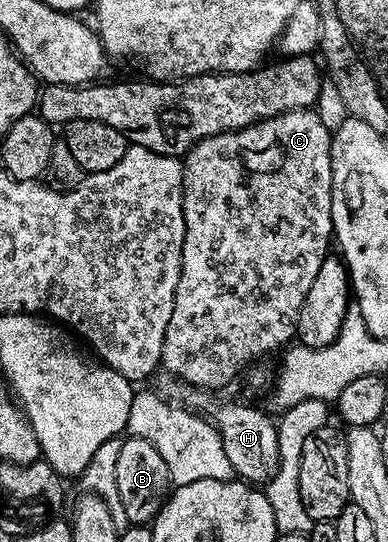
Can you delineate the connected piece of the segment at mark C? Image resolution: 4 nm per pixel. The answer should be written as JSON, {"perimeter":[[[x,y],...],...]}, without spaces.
{"perimeter":[[[314,108],[298,109],[297,111],[289,111],[282,113],[276,117],[270,117],[264,121],[258,121],[255,125],[250,125],[244,129],[234,129],[228,133],[213,135],[207,139],[201,139],[201,143],[197,143],[185,155],[183,161],[183,210],[185,211],[185,243],[181,251],[181,279],[177,279],[177,295],[173,299],[173,316],[169,319],[169,327],[165,327],[165,343],[163,344],[162,368],[166,370],[170,376],[180,380],[184,385],[195,385],[198,389],[206,389],[208,391],[216,391],[222,385],[227,385],[243,368],[254,366],[258,357],[263,357],[266,353],[271,353],[274,349],[282,350],[296,336],[295,324],[299,318],[301,311],[301,303],[305,303],[305,295],[309,291],[309,287],[313,287],[313,279],[317,277],[317,271],[321,267],[323,258],[328,256],[330,246],[333,241],[331,231],[331,192],[333,191],[333,167],[331,166],[331,135],[332,130],[325,127],[325,123],[319,118],[318,112]]]}

